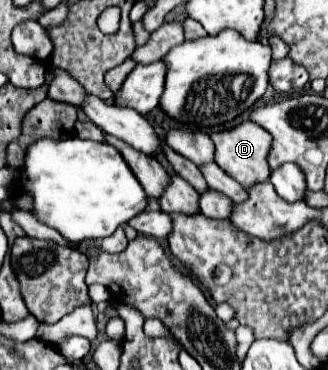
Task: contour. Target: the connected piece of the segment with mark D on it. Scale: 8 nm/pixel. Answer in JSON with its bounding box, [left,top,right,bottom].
[210,122,272,190]

